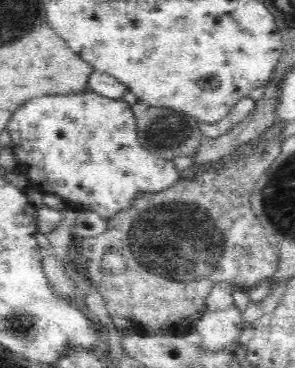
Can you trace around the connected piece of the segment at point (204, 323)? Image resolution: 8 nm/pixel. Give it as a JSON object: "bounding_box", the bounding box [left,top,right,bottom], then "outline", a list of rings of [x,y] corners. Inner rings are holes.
{"bounding_box":[195,305,247,352],"outline":[[[234,305],[228,310],[207,311],[197,319],[195,325],[202,337],[200,348],[206,352],[228,350],[237,342],[247,324],[243,321],[242,311]]]}

